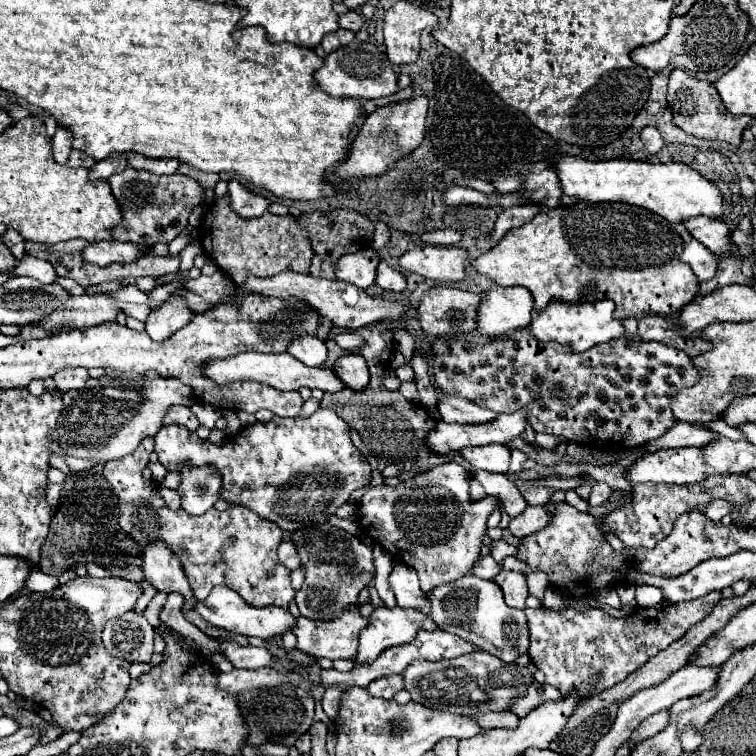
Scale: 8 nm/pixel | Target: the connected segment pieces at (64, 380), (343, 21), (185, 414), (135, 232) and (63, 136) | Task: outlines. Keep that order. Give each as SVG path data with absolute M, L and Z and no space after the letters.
M75 367L75 369L61 369L59 373L55 373L55 385L59 391L71 391L71 389L83 389L85 383L89 381L89 373L83 367Z
M349 11L345 15L339 17L339 25L343 29L349 29L349 31L361 31L363 29L363 15L359 11Z
M173 405L171 409L167 409L167 413L163 417L163 425L171 425L171 423L185 425L192 432L200 426L200 423L197 423L197 417L191 413L191 409L189 407L179 407L179 405Z
M127 167L125 171L109 179L111 191L123 209L123 223L115 227L115 239L135 241L145 245L155 245L157 241L171 241L187 227L187 215L193 207L205 201L205 187L195 179L173 173L169 177L159 177L147 171L137 171Z
M59 125L57 133L53 137L53 157L55 157L55 161L67 163L69 153L71 153L71 141L73 141L73 135L69 133L69 129Z

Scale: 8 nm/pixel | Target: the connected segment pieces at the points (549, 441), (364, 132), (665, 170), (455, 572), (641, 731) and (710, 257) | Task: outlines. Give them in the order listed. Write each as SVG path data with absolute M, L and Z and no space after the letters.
M537 433L535 435L535 443L543 449L557 449L557 445L561 441L567 441L565 437L559 437L559 435L549 435L549 433Z
M425 95L377 107L371 115L367 115L347 161L337 167L335 175L349 179L353 175L355 177L373 177L373 175L385 173L389 167L395 165L395 161L399 161L403 155L411 153L415 147L421 145L421 141L425 137L427 109L429 109L429 101Z
M567 155L553 159L553 163L559 173L563 193L571 197L579 197L591 203L621 201L645 207L653 213L659 213L669 223L685 223L687 219L699 215L711 219L723 217L723 197L719 189L687 163L649 163L633 159L587 161Z
M443 463L427 473L419 473L407 481L397 481L393 485L375 485L367 487L365 495L359 503L359 523L365 533L381 545L385 551L399 553L399 561L411 565L421 581L421 589L425 595L431 593L437 585L457 581L457 577L465 577L471 573L471 567L481 557L483 535L487 531L487 517L499 505L497 497L485 497L481 501L469 499L469 471L459 463Z
M667 709L655 713L655 715L651 715L651 717L647 717L647 719L639 725L639 729L635 729L635 731L631 733L629 743L637 745L639 741L653 737L655 733L659 733L659 731L663 731L663 729L667 727L667 721L669 721L669 711L667 711Z
M695 239L689 245L685 245L685 249L681 253L681 261L691 265L693 273L697 275L699 281L711 281L719 271L717 257Z

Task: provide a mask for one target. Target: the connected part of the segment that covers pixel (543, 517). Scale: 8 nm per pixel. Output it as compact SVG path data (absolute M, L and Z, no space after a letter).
M527 505L527 509L525 509L521 515L517 515L517 517L511 519L509 531L511 531L515 537L523 539L523 537L527 537L527 535L543 529L547 523L549 523L549 513L547 513L543 507Z

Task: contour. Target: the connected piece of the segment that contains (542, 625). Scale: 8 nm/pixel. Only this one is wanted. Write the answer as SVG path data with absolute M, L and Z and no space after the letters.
M711 591L699 599L681 601L679 605L659 603L653 607L637 607L623 619L597 607L585 611L573 607L563 611L551 611L545 607L525 609L529 621L529 657L545 673L545 683L559 689L561 695L571 693L571 689L589 689L591 677L599 673L599 681L595 683L595 689L591 689L591 695L595 695L641 669L651 657L703 621L719 601L721 591Z

